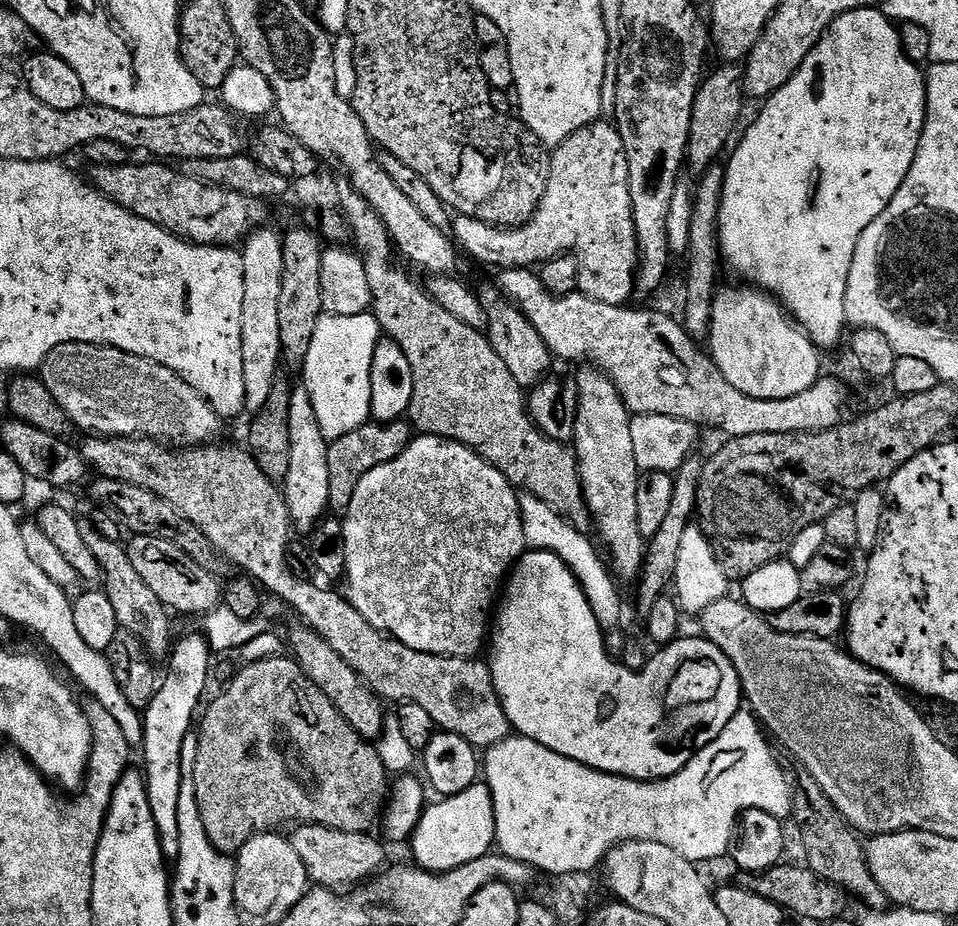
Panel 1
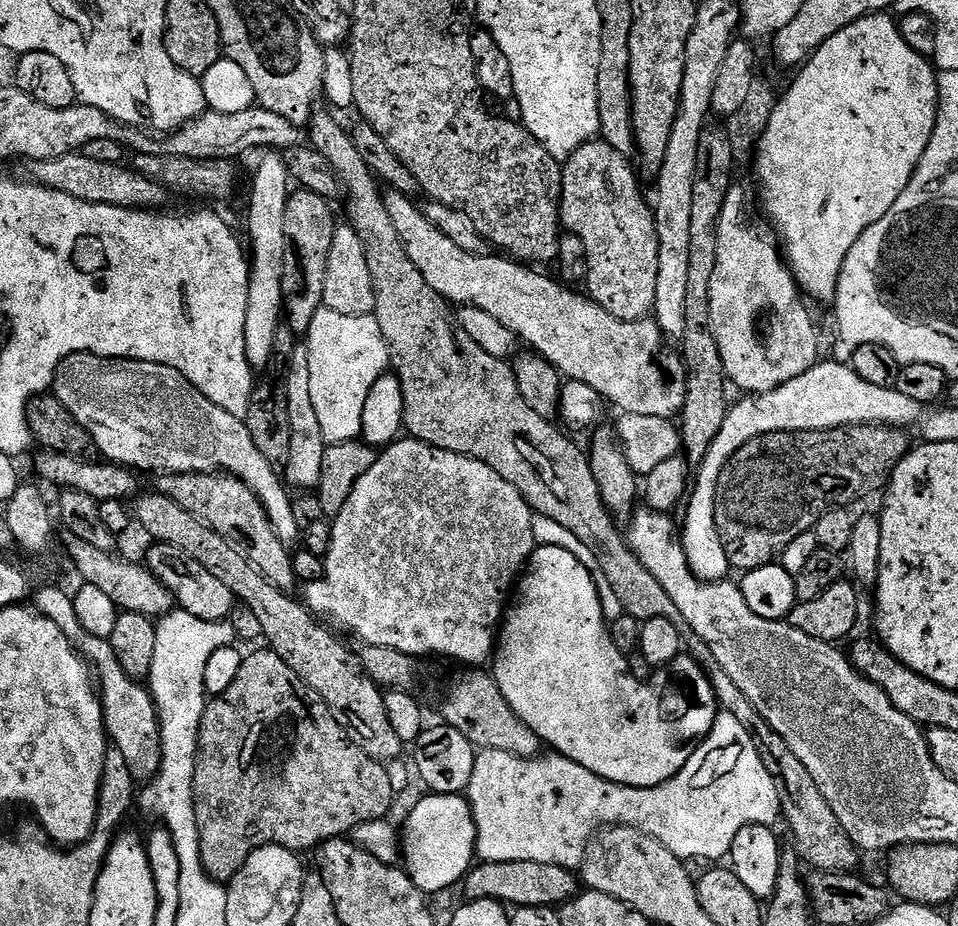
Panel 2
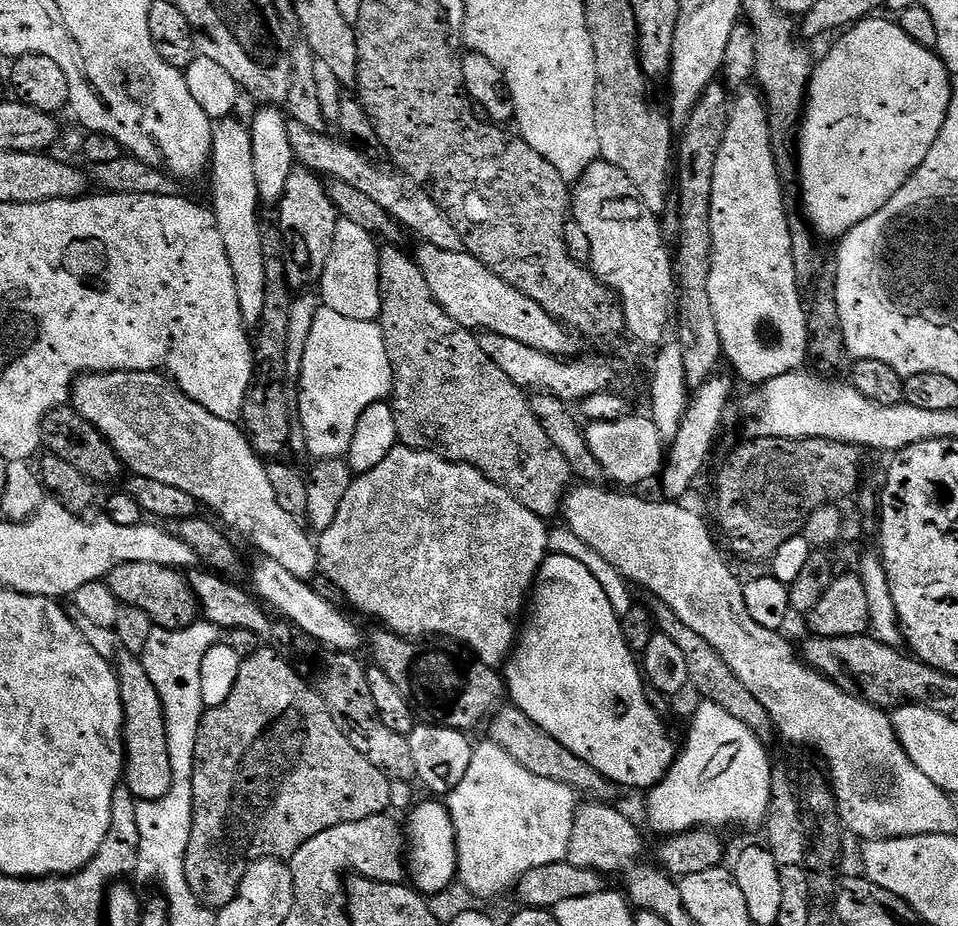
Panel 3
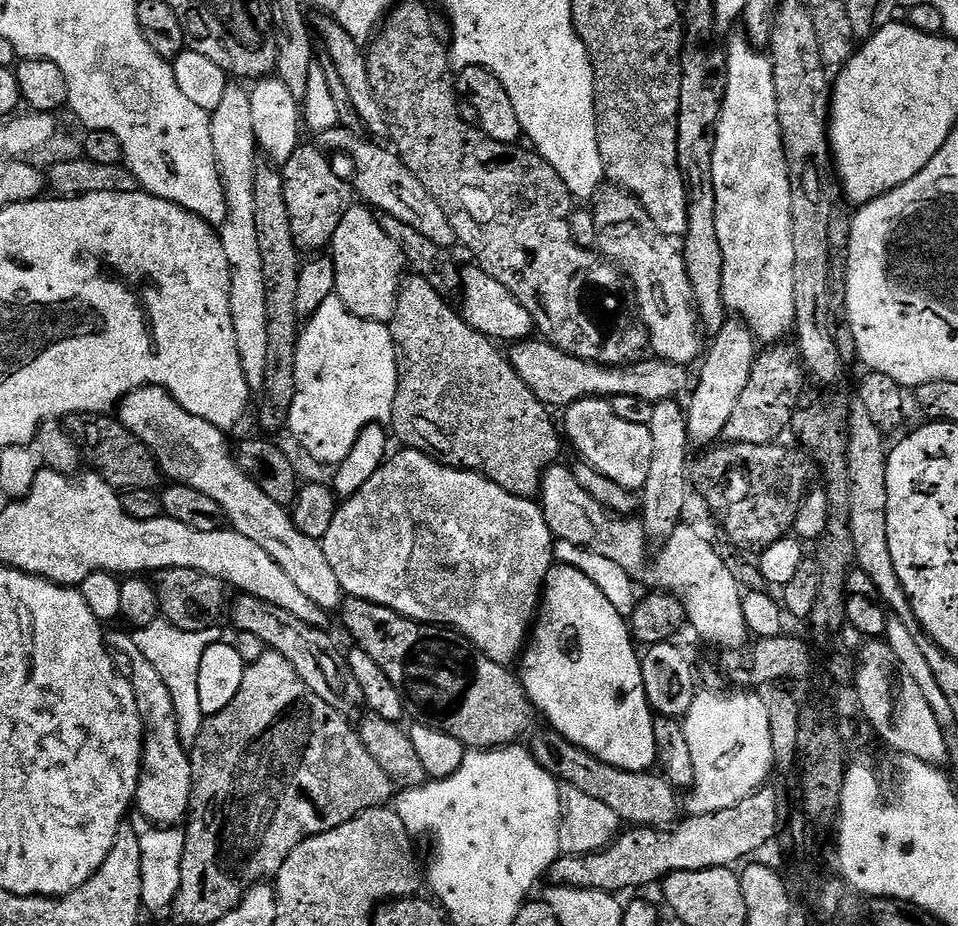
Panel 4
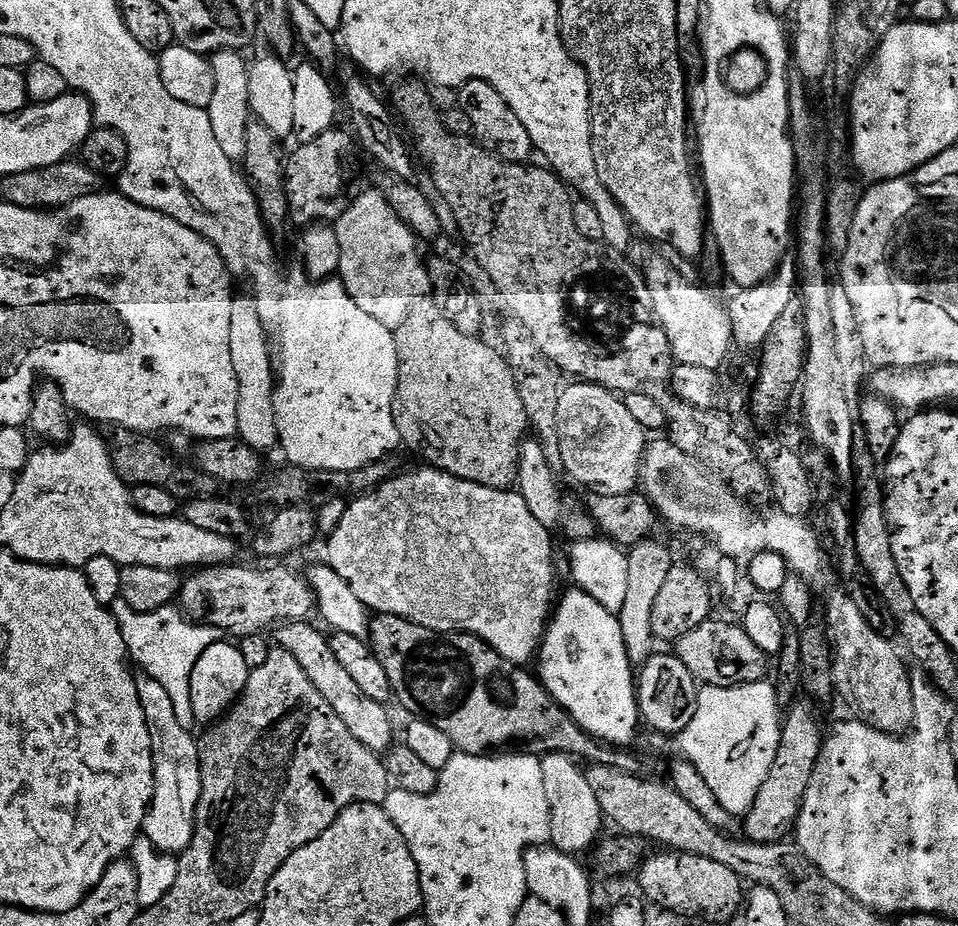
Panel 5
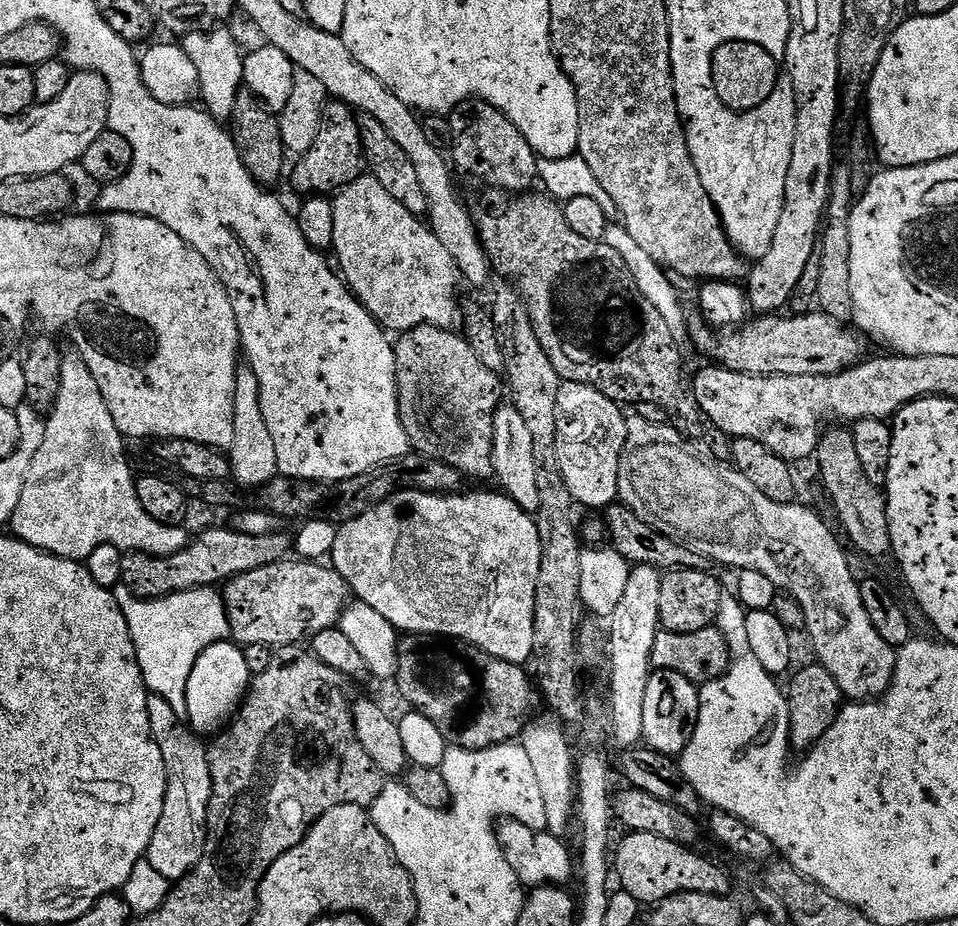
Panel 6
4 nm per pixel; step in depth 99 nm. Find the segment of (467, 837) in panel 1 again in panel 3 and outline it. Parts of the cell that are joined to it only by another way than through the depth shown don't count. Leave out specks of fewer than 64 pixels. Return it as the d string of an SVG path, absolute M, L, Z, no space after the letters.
M421 799L407 813L408 828L406 824L406 872L411 883L425 897L432 898L435 892L448 888L457 879L456 870L456 831L454 822L450 818L447 807L440 804L439 799Z

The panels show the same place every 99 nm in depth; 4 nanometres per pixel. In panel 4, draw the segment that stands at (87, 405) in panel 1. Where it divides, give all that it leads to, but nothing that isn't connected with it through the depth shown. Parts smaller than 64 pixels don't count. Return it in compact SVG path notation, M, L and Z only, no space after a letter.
M139 388L125 396L118 405L120 425L145 449L152 451L156 464L169 476L173 484L193 487L218 502L223 519L238 534L258 542L282 570L314 602L317 608L339 609L342 589L330 562L326 562L324 545L314 538L306 538L292 521L289 509L274 502L236 464L233 449L221 429L187 412L164 388Z

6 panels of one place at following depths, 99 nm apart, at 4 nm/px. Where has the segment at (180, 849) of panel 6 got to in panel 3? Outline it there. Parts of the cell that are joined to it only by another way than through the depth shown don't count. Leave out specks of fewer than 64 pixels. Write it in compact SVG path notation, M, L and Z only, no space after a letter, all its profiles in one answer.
M74 606L68 608L68 616L82 630L86 642L102 654L102 658L114 662L116 677L120 683L122 706L124 707L124 779L123 783L135 794L137 801L157 800L170 790L172 785L172 771L170 770L170 749L166 746L166 718L164 717L164 703L150 682L150 674L146 674L144 661L139 655L126 646L118 638L115 628L97 626L90 622L82 610Z

